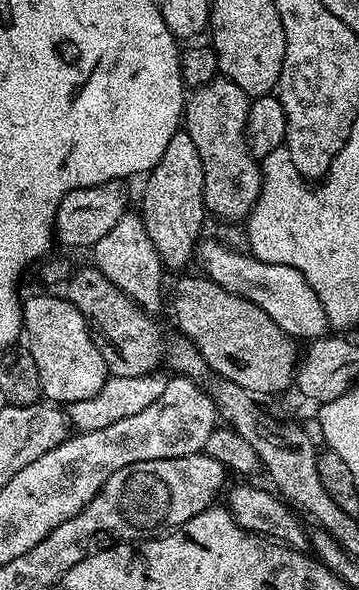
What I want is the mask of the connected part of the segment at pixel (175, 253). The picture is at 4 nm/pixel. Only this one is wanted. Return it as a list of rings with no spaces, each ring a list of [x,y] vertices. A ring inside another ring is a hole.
[[[178,130],[171,142],[167,142],[163,158],[159,158],[146,180],[149,181],[141,196],[140,218],[147,226],[147,234],[151,234],[151,242],[155,242],[155,250],[159,250],[164,267],[169,270],[181,268],[194,259],[195,249],[203,236],[201,227],[207,221],[203,162],[199,162],[199,150],[195,150],[195,142],[191,142],[184,130]]]

